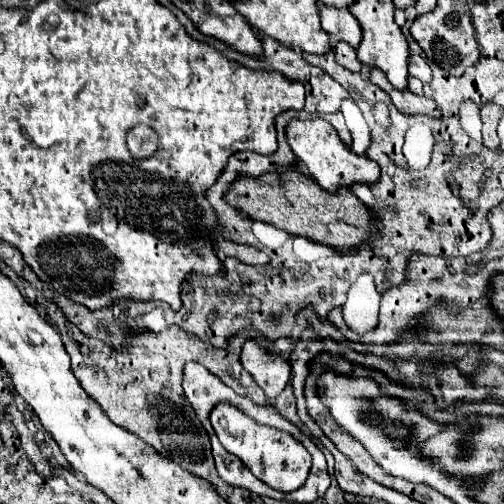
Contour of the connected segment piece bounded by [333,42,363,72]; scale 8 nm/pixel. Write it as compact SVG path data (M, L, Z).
M337 42L333 50L335 50L335 60L337 60L341 66L349 68L351 72L359 72L359 70L361 70L363 64L359 64L355 50L353 50L347 42Z

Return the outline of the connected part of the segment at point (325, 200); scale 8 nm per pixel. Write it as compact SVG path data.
M279 168L277 172L265 172L261 176L239 176L231 182L225 192L225 202L245 212L253 220L273 224L293 236L303 236L313 242L331 248L353 248L369 240L369 220L371 210L357 200L349 188L339 188L339 192L327 192L313 178L301 174L299 170Z

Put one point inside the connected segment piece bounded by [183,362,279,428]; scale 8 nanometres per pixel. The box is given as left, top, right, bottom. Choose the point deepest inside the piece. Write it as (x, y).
(203, 390)

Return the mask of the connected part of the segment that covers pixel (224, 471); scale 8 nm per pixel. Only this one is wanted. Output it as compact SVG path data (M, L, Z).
M211 438L211 444L213 444L213 448L217 448L215 454L213 454L213 456L215 456L215 468L217 468L219 476L221 476L227 484L237 486L237 488L247 488L247 490L251 490L251 492L255 492L255 494L259 494L259 496L269 496L269 494L273 494L273 490L271 490L267 484L263 484L261 480L257 480L249 470L245 470L245 464L241 462L241 458L229 454L229 452L219 444L217 438Z

